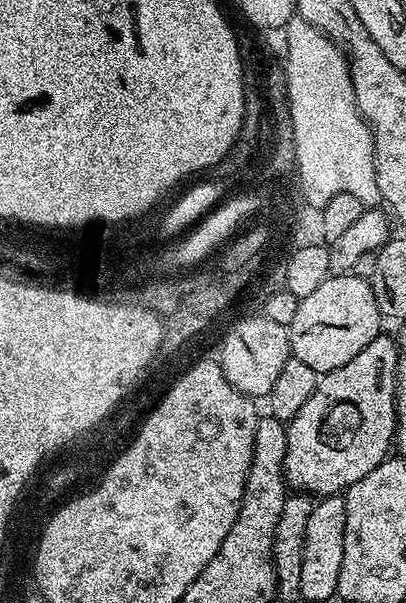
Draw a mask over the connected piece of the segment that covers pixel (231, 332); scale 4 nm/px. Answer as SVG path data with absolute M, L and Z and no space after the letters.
M261 314L239 320L223 336L217 359L228 382L241 394L265 398L273 390L285 362L292 359L288 325L273 322Z

